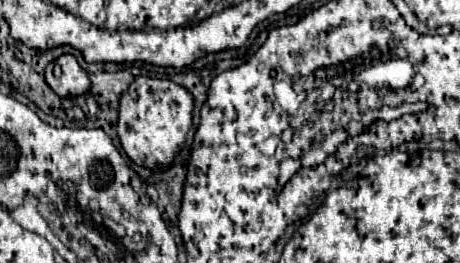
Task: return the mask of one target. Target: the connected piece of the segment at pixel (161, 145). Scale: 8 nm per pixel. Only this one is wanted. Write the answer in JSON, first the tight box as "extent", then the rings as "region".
{"extent":[118,76,194,170],"region":[[[144,76],[134,78],[130,88],[120,96],[118,106],[118,138],[122,150],[138,166],[150,170],[168,166],[186,140],[192,124],[192,106],[194,102],[190,92],[172,80]]]}

